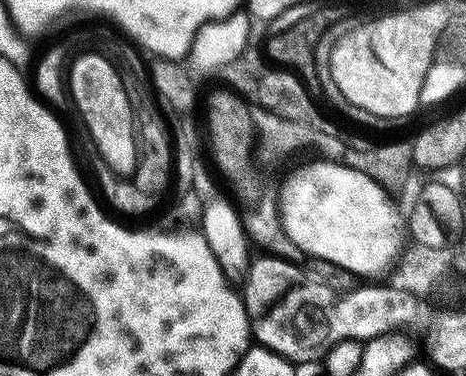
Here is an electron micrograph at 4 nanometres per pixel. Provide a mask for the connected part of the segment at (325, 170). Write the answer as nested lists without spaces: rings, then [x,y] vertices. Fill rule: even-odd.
[[[312,159],[309,165],[290,173],[283,178],[280,186],[280,222],[289,239],[309,258],[328,260],[360,279],[375,278],[372,277],[375,273],[382,272],[388,264],[391,266],[397,260],[401,248],[402,217],[394,208],[393,198],[374,179],[339,160],[325,159]]]

